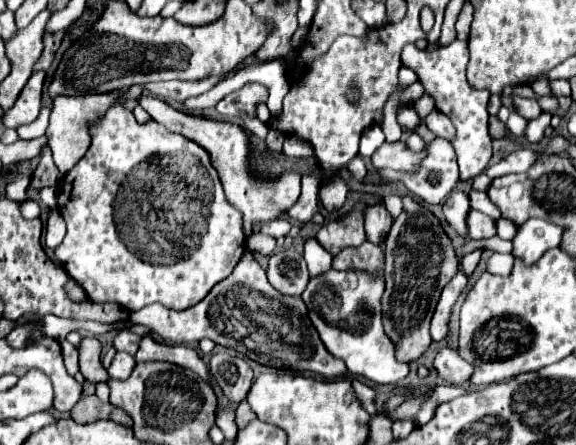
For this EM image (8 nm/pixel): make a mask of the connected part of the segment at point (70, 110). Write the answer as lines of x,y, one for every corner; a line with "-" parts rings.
120,89
114,93
102,93
102,95
88,95
88,97
54,97
52,99
52,113
46,129
48,145
52,149
54,165
62,175
72,169
78,161
86,154
90,144
90,127
104,117
104,113
118,103
118,99
126,93
128,89

